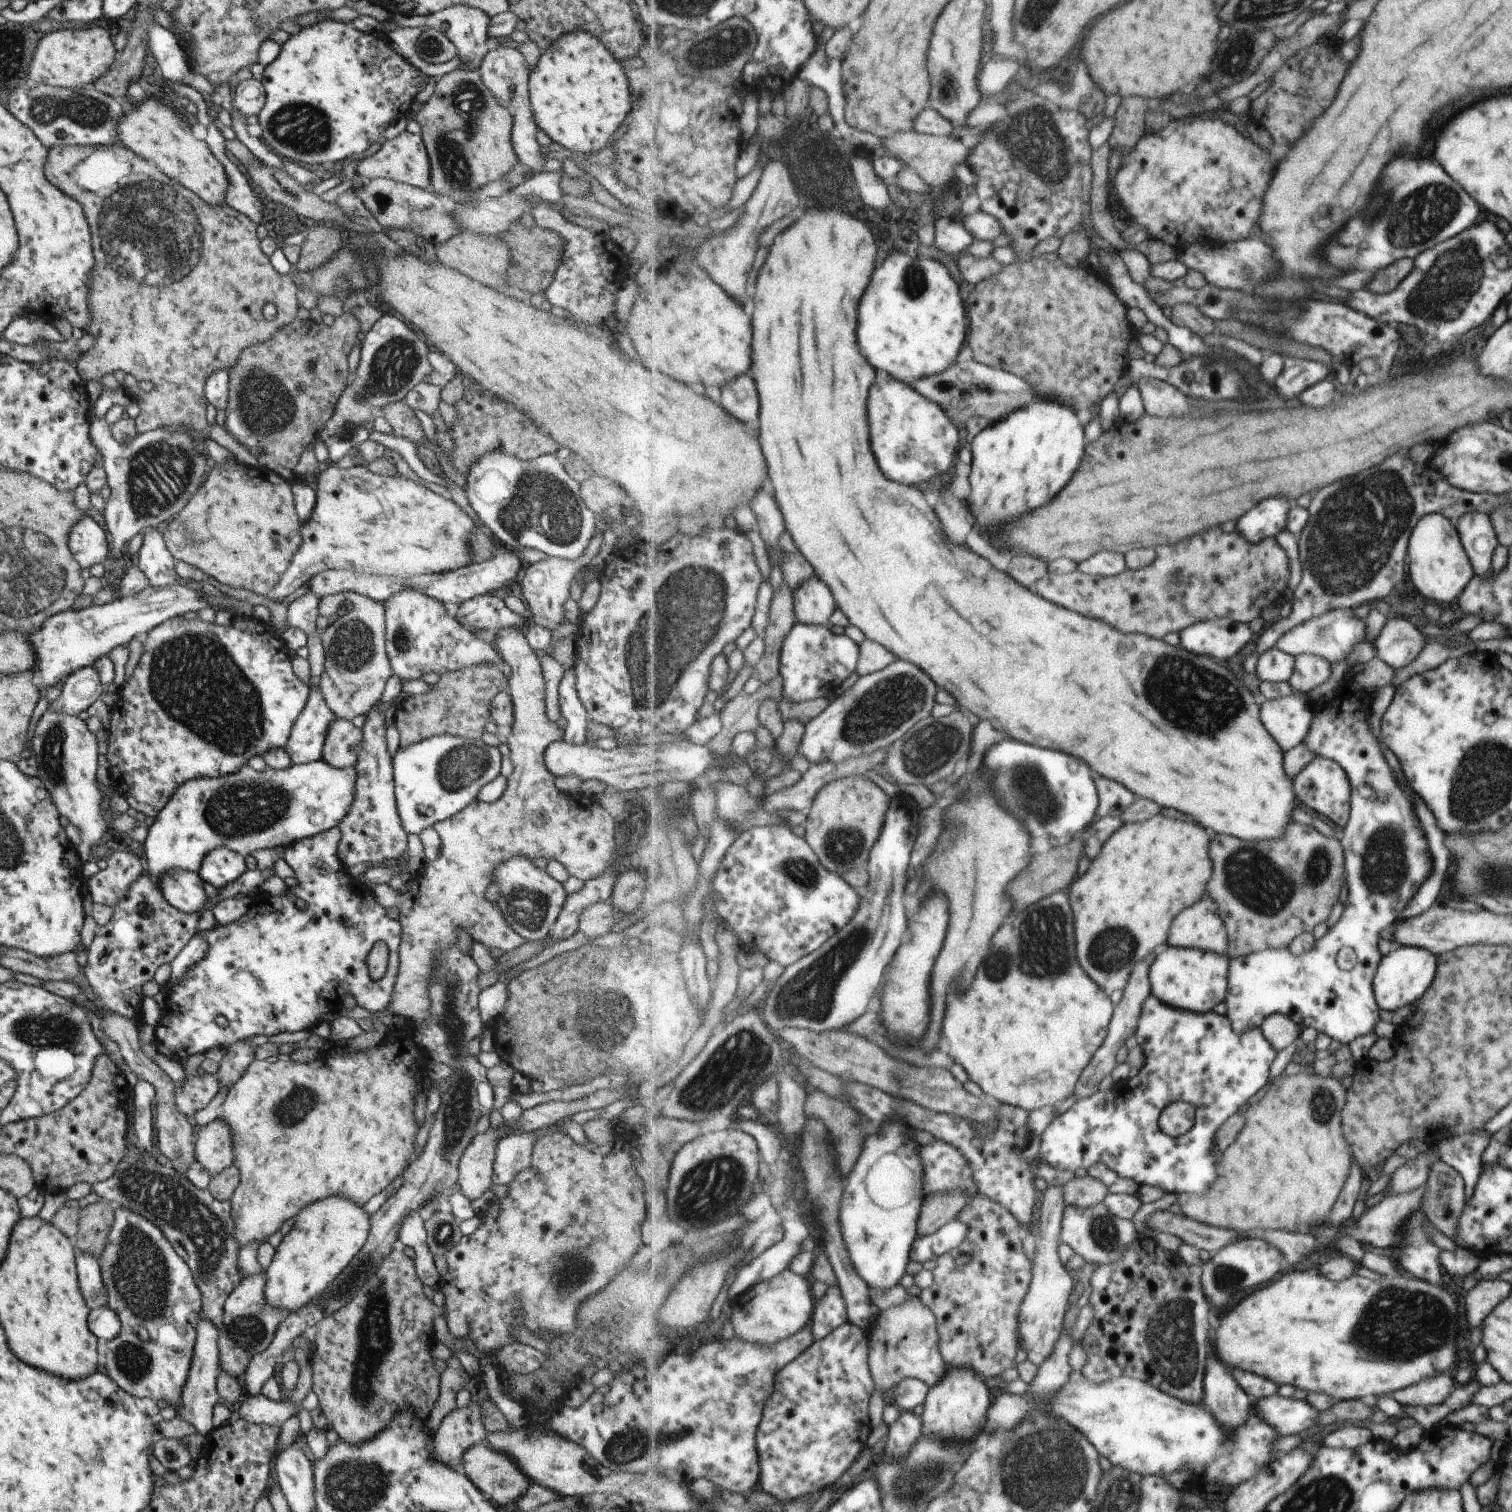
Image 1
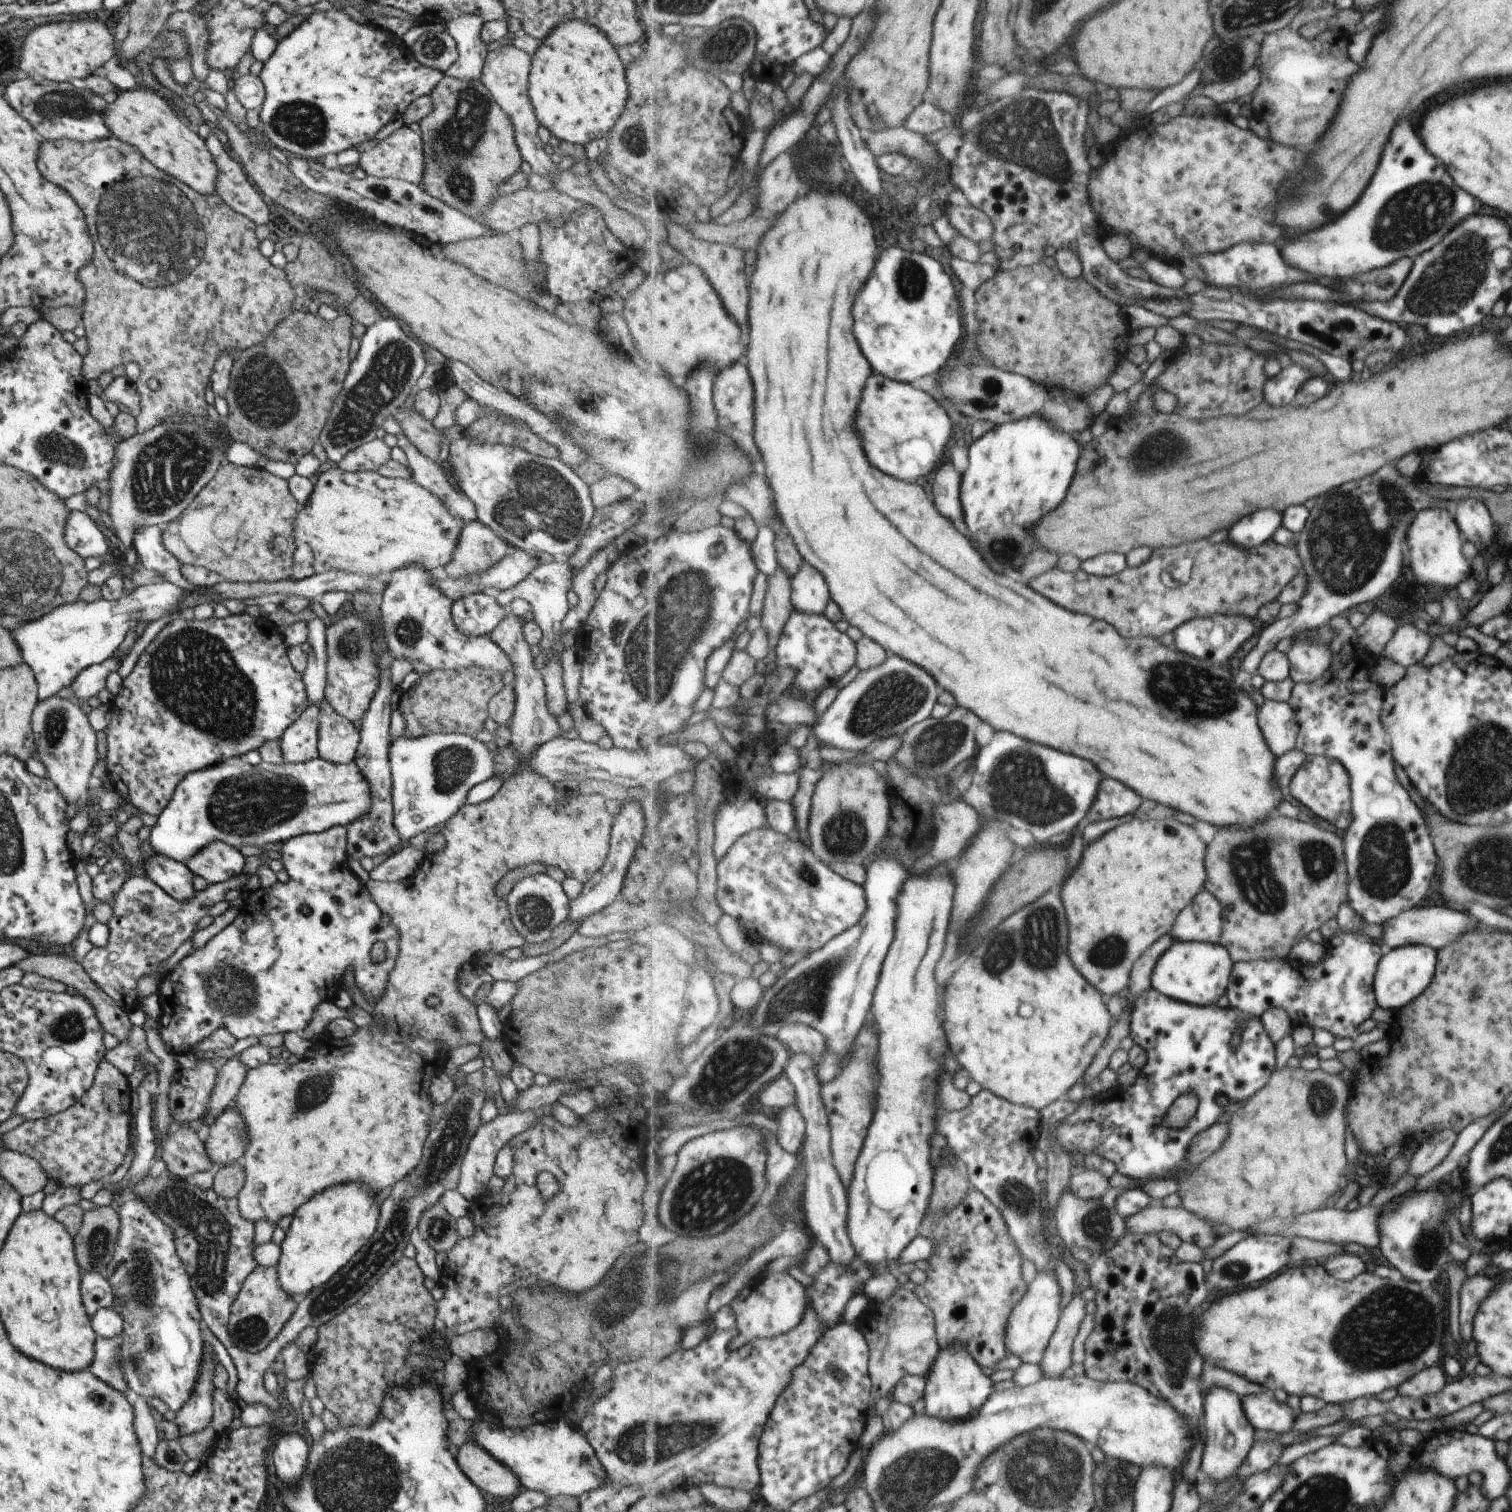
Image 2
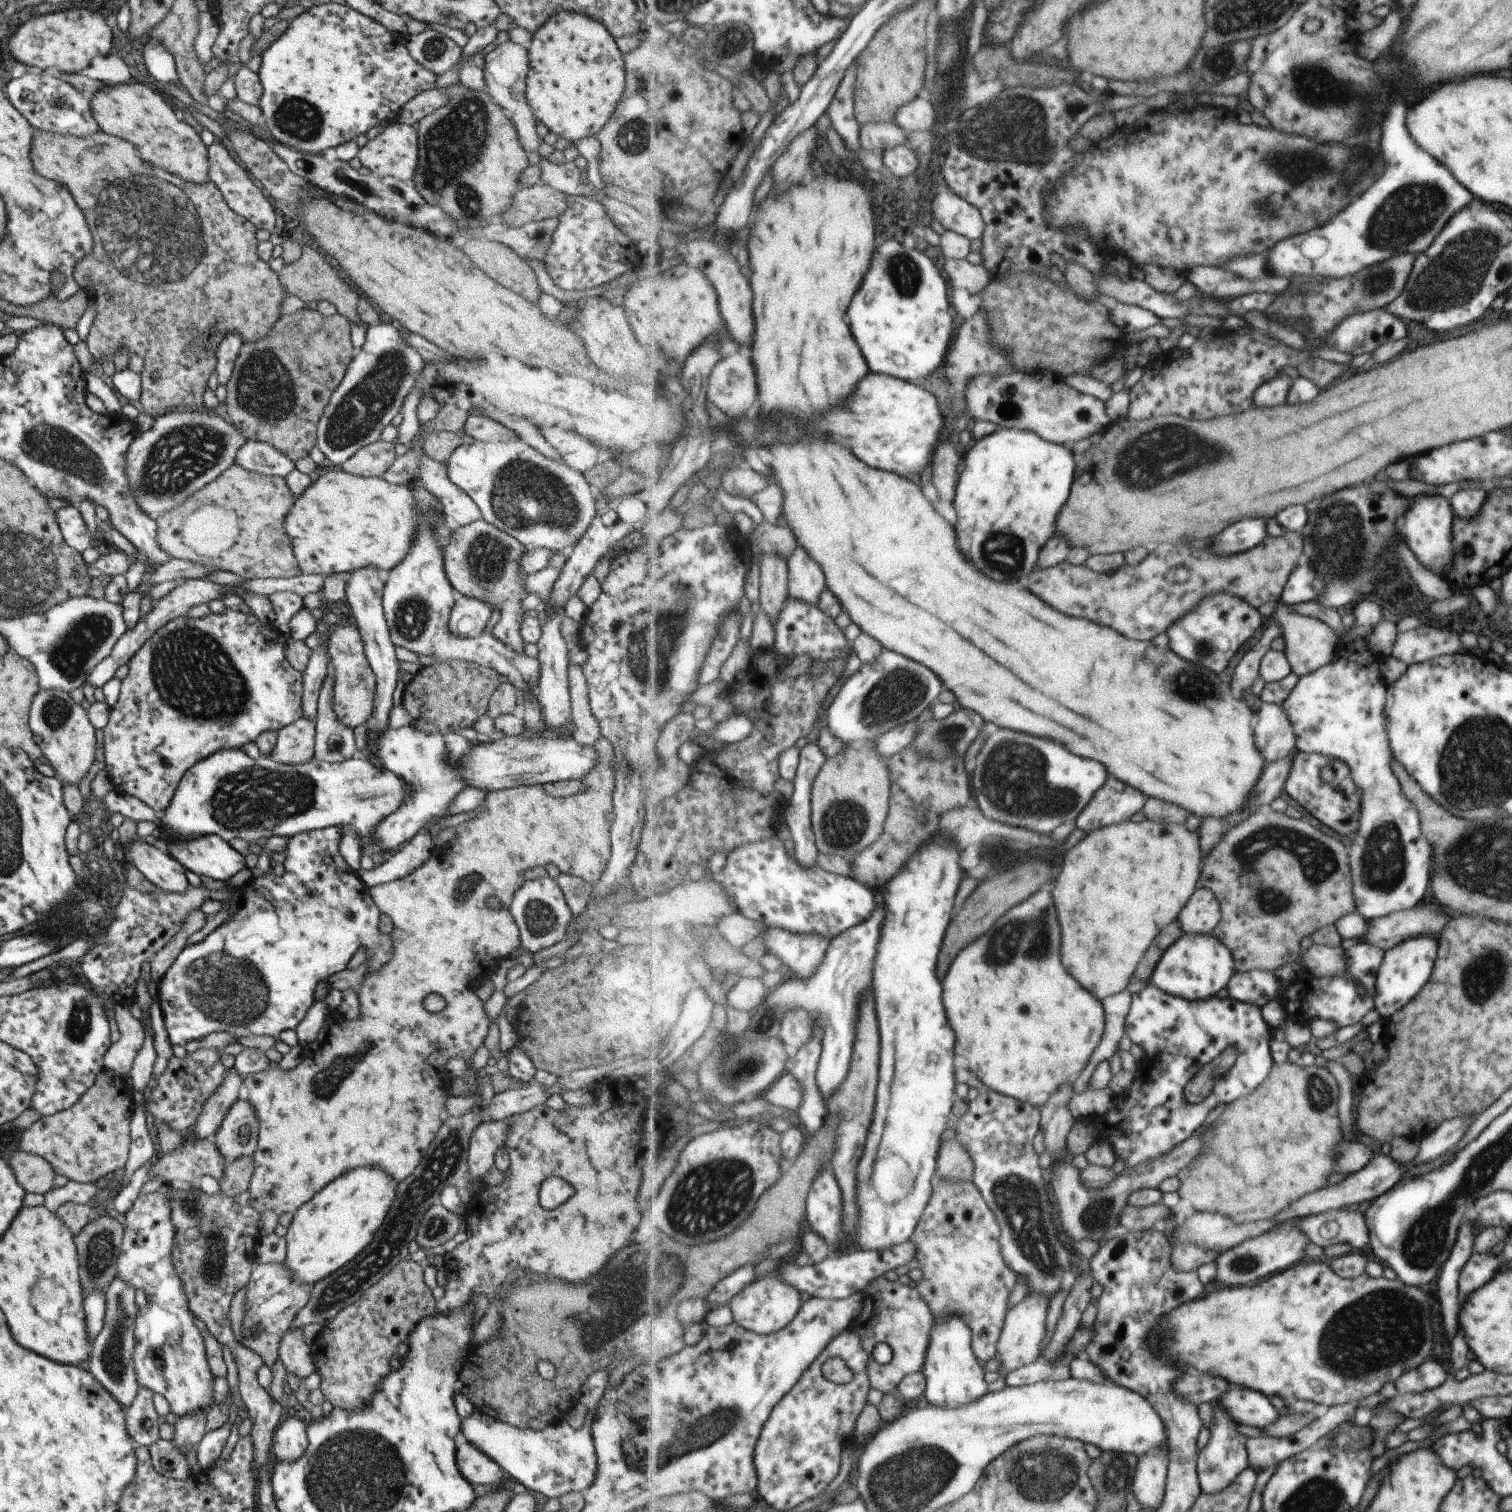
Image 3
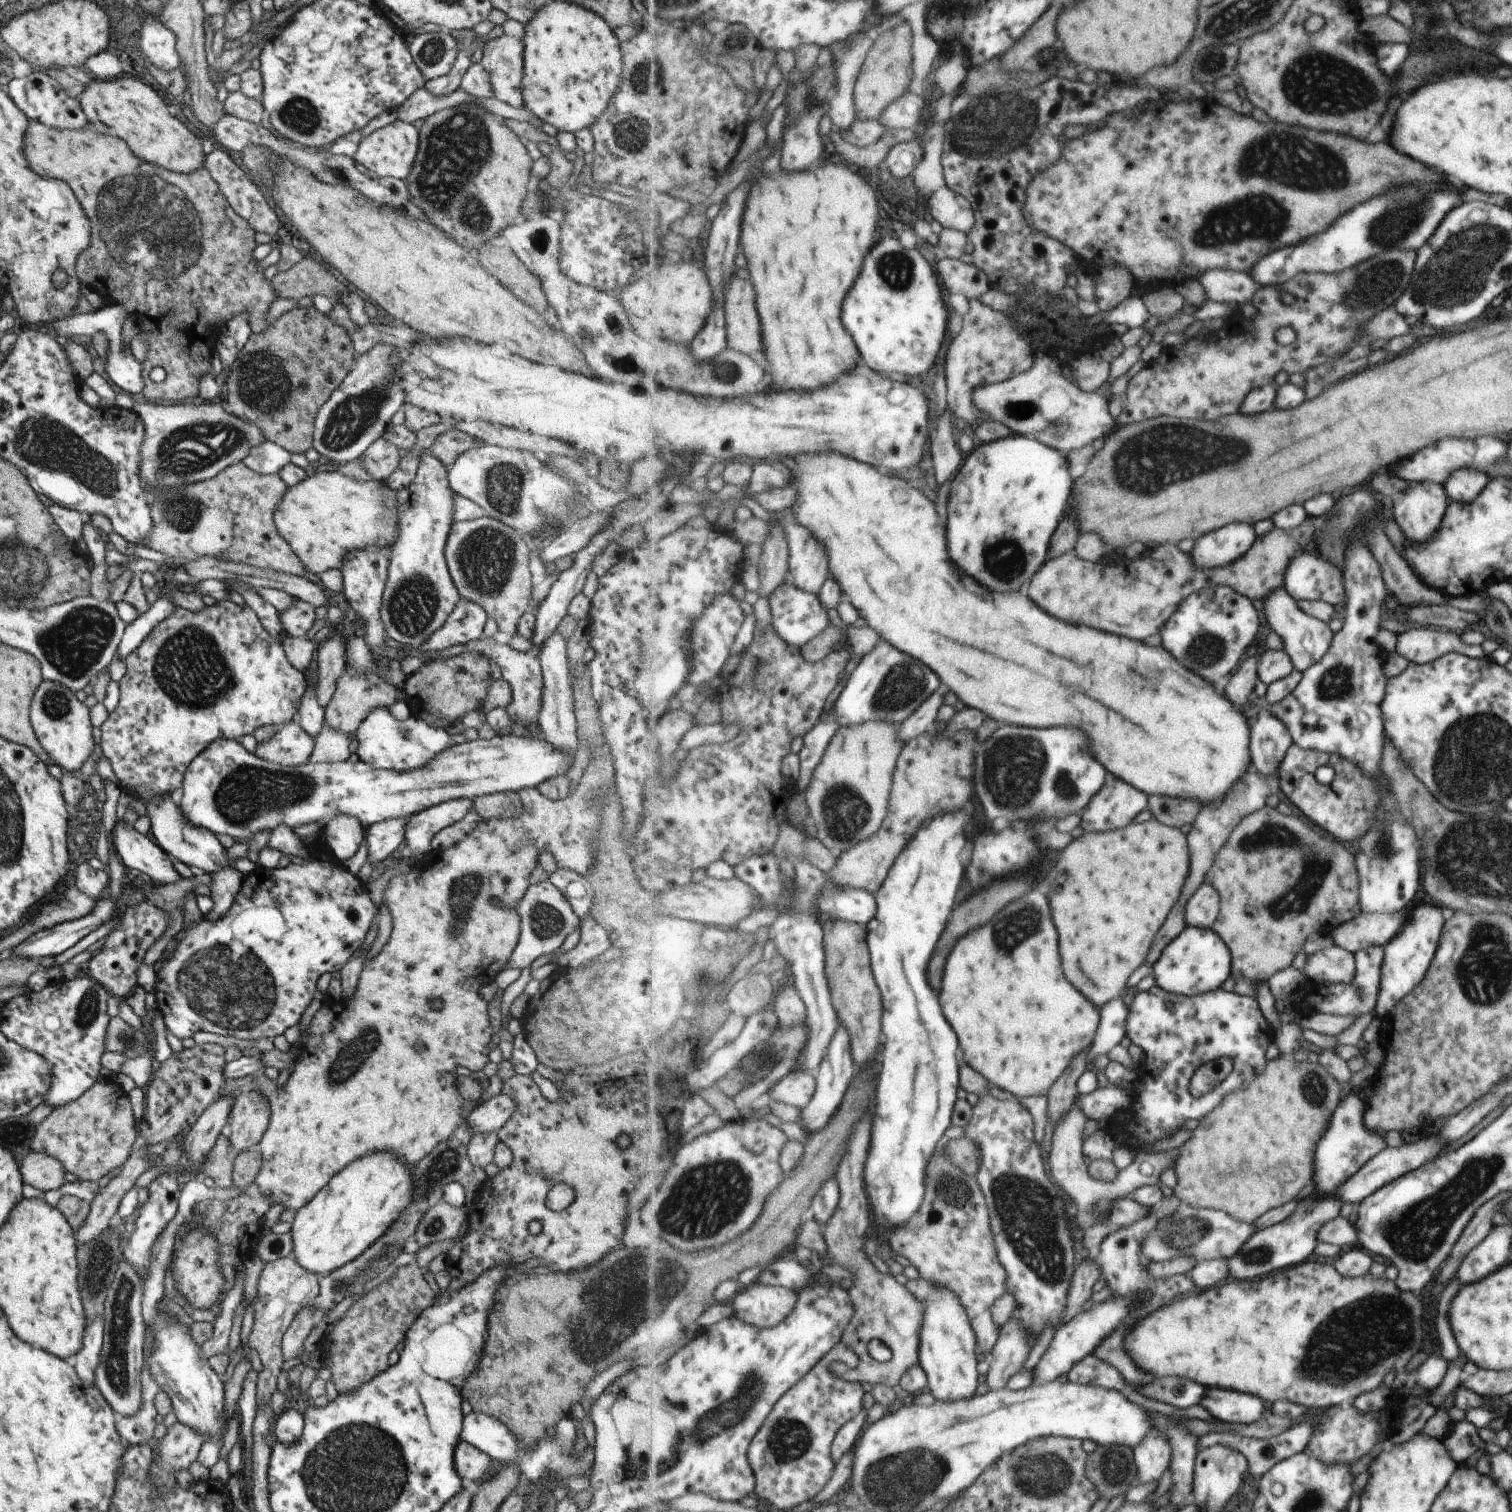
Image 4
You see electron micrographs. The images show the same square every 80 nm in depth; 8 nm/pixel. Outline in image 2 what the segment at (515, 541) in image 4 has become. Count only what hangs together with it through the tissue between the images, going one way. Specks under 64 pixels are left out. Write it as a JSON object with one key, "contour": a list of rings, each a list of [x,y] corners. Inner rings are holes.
{"contour":[[[479,521],[460,528],[450,561],[443,568],[449,578],[485,572],[516,548]],[[507,610],[503,615],[503,618],[497,623],[497,626],[489,632],[488,637],[495,642],[499,648],[510,658],[512,662],[512,670],[514,673],[514,680],[512,682],[512,689],[514,690],[514,711],[510,718],[510,723],[507,725],[510,730],[509,745],[512,746],[514,753],[520,756],[520,770],[516,771],[514,775],[504,783],[500,784],[497,792],[491,796],[490,799],[484,800],[479,804],[474,805],[461,805],[456,813],[448,818],[445,822],[445,828],[441,830],[441,834],[444,836],[445,845],[439,854],[432,856],[425,856],[420,867],[409,878],[397,882],[383,882],[373,881],[371,879],[364,883],[367,892],[371,895],[371,900],[377,905],[377,908],[382,914],[387,914],[390,918],[390,923],[396,928],[398,932],[399,940],[397,943],[397,956],[393,968],[388,972],[385,988],[383,992],[370,1002],[371,1006],[374,1006],[375,1014],[379,1018],[380,1028],[376,1022],[373,1022],[365,1028],[357,1027],[353,1031],[353,1034],[347,1038],[340,1039],[330,1035],[327,1030],[318,1036],[316,1041],[311,1042],[312,1047],[309,1050],[307,1056],[302,1057],[294,1065],[286,1065],[282,1060],[279,1060],[276,1064],[265,1063],[254,1069],[247,1069],[243,1082],[239,1087],[239,1092],[236,1094],[231,1107],[235,1107],[239,1114],[244,1118],[246,1124],[246,1131],[248,1132],[248,1143],[245,1152],[243,1153],[240,1163],[243,1164],[245,1171],[245,1178],[241,1190],[238,1192],[235,1198],[238,1200],[238,1211],[243,1218],[250,1220],[253,1224],[260,1218],[269,1219],[271,1222],[276,1222],[282,1216],[289,1216],[293,1214],[298,1206],[301,1206],[307,1199],[310,1199],[314,1194],[326,1189],[327,1186],[333,1186],[333,1184],[339,1184],[339,1182],[355,1182],[355,1180],[361,1180],[364,1185],[369,1185],[375,1192],[379,1192],[385,1186],[393,1186],[397,1181],[400,1181],[407,1173],[415,1168],[415,1165],[419,1162],[422,1146],[426,1141],[430,1126],[427,1125],[429,1120],[429,1114],[431,1114],[431,1108],[433,1103],[429,1098],[428,1086],[429,1079],[437,1075],[442,1069],[442,1059],[449,1050],[459,1048],[459,1046],[467,1046],[467,1044],[477,1044],[484,1039],[481,1026],[477,1015],[475,1015],[476,1004],[470,1001],[464,994],[461,994],[458,989],[458,973],[462,968],[461,965],[475,964],[479,967],[479,960],[486,956],[486,954],[501,955],[501,952],[505,952],[508,948],[521,947],[524,943],[523,937],[515,930],[513,924],[511,924],[508,906],[506,905],[505,897],[499,898],[495,895],[493,889],[495,884],[501,880],[502,876],[505,876],[509,870],[518,868],[523,864],[533,864],[533,862],[541,862],[547,867],[553,865],[563,872],[565,877],[571,877],[578,880],[580,883],[586,883],[604,863],[608,853],[608,846],[610,845],[610,828],[612,825],[612,815],[607,813],[603,802],[605,799],[602,795],[592,793],[588,795],[581,795],[579,793],[561,794],[556,791],[552,783],[546,778],[541,778],[533,773],[527,766],[522,768],[522,758],[530,757],[532,750],[539,746],[542,742],[547,742],[553,737],[557,737],[563,729],[557,726],[557,722],[553,715],[547,710],[544,699],[544,686],[542,681],[542,674],[540,670],[534,667],[534,658],[529,653],[529,645],[525,642],[522,635],[521,618],[511,613],[511,610]],[[428,996],[437,996],[440,1000],[439,1005],[434,1008],[427,1007],[425,999]]]}

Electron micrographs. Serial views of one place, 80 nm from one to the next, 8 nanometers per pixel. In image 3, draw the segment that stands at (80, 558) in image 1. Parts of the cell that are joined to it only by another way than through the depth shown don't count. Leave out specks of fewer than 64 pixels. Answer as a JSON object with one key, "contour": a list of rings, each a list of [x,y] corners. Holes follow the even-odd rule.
{"contour":[[[65,505],[54,512],[64,543],[78,553],[85,548],[97,548],[97,539],[90,535],[80,512],[71,505]]]}

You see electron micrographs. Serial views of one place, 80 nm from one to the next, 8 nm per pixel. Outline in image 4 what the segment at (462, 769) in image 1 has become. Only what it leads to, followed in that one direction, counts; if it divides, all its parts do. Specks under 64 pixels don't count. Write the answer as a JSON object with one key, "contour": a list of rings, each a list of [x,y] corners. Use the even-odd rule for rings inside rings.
{"contour":[[[384,706],[372,708],[367,713],[367,716],[359,723],[355,730],[352,739],[354,742],[355,752],[358,754],[358,760],[363,761],[374,769],[406,771],[419,768],[426,765],[435,755],[438,755],[443,749],[451,746],[453,736],[449,736],[441,727],[432,727],[424,720],[418,719],[413,714],[410,714],[404,720],[396,720],[389,709]],[[387,819],[371,823],[364,834],[365,844],[367,844],[366,860],[369,864],[379,862],[391,852],[395,852],[403,838],[403,822],[411,819]]]}

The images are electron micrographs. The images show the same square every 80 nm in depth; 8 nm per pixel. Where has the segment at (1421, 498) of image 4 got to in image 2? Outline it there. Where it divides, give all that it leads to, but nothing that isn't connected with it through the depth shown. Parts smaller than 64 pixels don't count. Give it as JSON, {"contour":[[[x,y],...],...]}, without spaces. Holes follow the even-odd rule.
{"contour":[[[1435,505],[1418,510],[1407,527],[1406,538],[1409,568],[1419,582],[1427,582],[1433,586],[1451,587],[1471,576],[1473,572],[1471,564],[1461,555],[1461,545],[1463,544],[1461,531],[1448,510]]]}

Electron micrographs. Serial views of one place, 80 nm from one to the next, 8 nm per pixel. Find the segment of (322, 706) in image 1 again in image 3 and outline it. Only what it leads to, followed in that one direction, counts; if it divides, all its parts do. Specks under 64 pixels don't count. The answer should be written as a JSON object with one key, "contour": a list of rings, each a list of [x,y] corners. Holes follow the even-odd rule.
{"contour":[[[299,717],[276,731],[276,739],[268,758],[284,765],[298,765],[311,759],[313,753],[313,721]]]}

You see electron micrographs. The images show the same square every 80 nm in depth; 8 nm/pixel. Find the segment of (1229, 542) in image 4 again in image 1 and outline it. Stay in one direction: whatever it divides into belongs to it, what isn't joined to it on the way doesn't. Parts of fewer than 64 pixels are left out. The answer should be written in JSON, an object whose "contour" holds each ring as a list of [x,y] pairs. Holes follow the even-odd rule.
{"contour":[[[1283,498],[1261,502],[1251,514],[1245,514],[1237,530],[1250,543],[1259,544],[1263,539],[1276,537],[1288,528],[1288,514],[1293,502]]]}

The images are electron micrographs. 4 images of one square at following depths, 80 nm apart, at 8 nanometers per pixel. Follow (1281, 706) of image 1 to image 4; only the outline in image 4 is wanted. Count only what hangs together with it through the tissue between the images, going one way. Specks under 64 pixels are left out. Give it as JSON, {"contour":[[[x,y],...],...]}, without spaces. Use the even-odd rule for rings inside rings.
{"contour":[[[1269,709],[1261,710],[1252,726],[1251,758],[1259,774],[1273,777],[1294,743],[1288,728]]]}

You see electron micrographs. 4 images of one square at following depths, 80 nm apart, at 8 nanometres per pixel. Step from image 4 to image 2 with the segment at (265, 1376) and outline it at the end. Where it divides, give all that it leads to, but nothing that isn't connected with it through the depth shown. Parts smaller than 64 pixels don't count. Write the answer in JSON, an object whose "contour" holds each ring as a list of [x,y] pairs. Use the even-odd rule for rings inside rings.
{"contour":[[[256,1267],[243,1281],[231,1303],[227,1332],[233,1344],[246,1352],[261,1352],[280,1332],[280,1328],[296,1309],[297,1299],[287,1294],[278,1283],[276,1268]]]}

